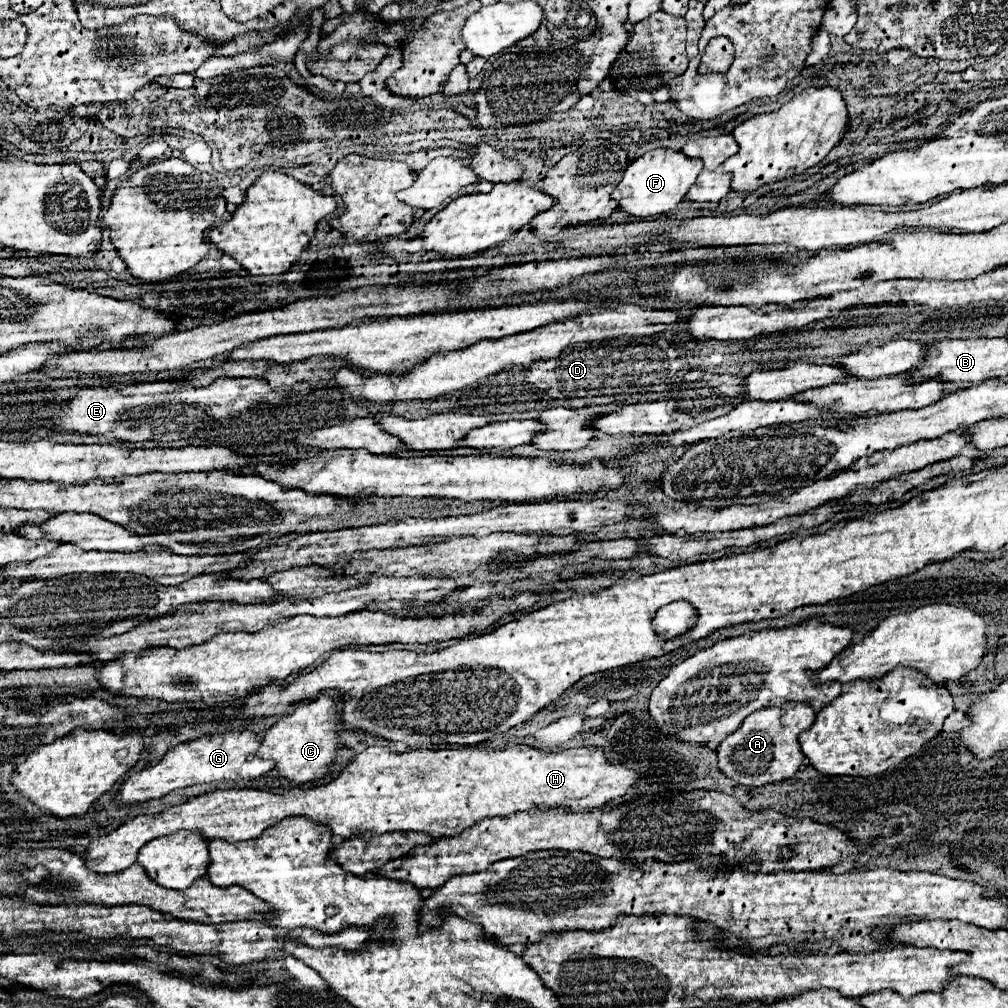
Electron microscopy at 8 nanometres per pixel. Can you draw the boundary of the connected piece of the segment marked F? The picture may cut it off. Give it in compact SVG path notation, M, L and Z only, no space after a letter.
M652 149L626 167L624 177L614 189L612 197L618 201L620 209L626 215L632 215L636 219L666 215L684 199L686 191L694 185L700 171L702 161L688 159L684 153L672 149Z

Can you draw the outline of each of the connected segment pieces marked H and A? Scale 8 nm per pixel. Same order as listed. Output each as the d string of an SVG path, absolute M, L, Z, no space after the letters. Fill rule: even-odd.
M512 745L508 749L502 749L502 751L494 751L494 749L442 749L442 751L428 751L428 749L414 749L414 751L406 751L406 753L394 753L390 751L388 747L368 747L366 751L362 751L354 763L350 763L348 767L344 767L344 771L330 783L326 785L320 785L320 787L310 787L310 789L288 789L284 793L268 793L268 791L258 791L258 789L230 789L230 791L214 791L214 793L206 793L206 795L200 795L200 797L194 797L182 805L176 805L176 807L170 807L168 811L162 811L158 815L142 815L142 817L134 817L126 823L122 823L116 831L112 831L110 835L104 835L104 837L98 837L94 841L88 843L88 851L86 851L86 865L88 869L96 871L96 873L118 873L118 871L124 871L128 869L134 861L136 861L136 855L140 851L142 845L146 845L148 841L156 839L156 837L162 837L162 835L170 835L170 833L176 833L180 829L186 829L186 831L200 831L200 835L206 839L206 841L212 841L212 839L224 839L224 841L230 841L230 843L236 843L236 841L246 841L246 839L256 839L260 837L260 833L266 829L266 827L272 827L276 823L280 823L282 819L286 817L308 817L316 823L322 823L326 825L334 835L342 837L342 839L354 839L354 837L362 837L362 839L370 839L370 837L376 837L376 835L384 835L384 833L390 833L390 831L422 831L422 833L428 833L430 837L434 839L440 839L440 837L446 837L446 835L458 835L462 833L464 829L472 827L476 821L484 819L484 817L506 817L506 815L512 815L512 813L518 813L518 811L526 811L526 809L532 809L532 807L542 807L542 809L554 809L554 807L566 807L570 811L584 811L584 809L590 809L590 807L602 807L604 803L616 799L616 797L622 797L628 787L636 781L636 773L632 773L632 769L624 767L624 765L610 765L606 759L604 759L604 753L602 749L586 749L586 747L576 747L576 749L566 749L566 751L560 751L560 753L542 753L534 747L528 747L528 745Z
M784 703L780 707L768 707L748 715L740 729L736 729L736 733L730 733L718 745L720 771L746 787L768 785L792 777L804 763L798 735L810 729L814 719L816 713L808 703Z

